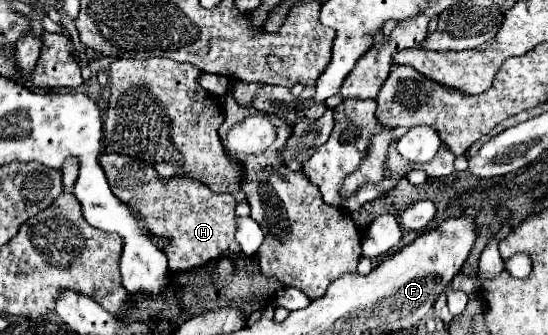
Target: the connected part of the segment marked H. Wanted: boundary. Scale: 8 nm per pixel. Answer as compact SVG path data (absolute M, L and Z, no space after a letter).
M99 155L99 163L107 175L111 191L127 205L133 205L155 237L165 237L173 243L165 249L171 271L187 271L203 267L225 253L239 253L235 239L237 215L235 197L229 193L215 195L205 183L195 179L159 179L155 167L129 155Z

